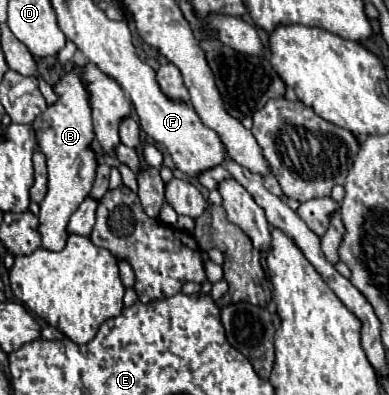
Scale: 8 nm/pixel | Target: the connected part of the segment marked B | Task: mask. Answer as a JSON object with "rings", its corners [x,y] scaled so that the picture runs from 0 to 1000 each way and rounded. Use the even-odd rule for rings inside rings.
{"rings":[[[188,165],[183,180],[162,185],[157,200],[136,215],[147,235],[147,256],[126,266],[121,286],[100,291],[85,306],[95,372],[111,382],[121,403],[121,494],[100,514],[100,590],[111,605],[111,625],[126,635],[157,635],[172,610],[172,565],[177,549],[198,534],[203,514],[229,499],[229,484],[249,438],[249,387],[234,377],[244,352],[239,311],[234,311],[234,246],[224,241],[224,215],[208,200],[213,165]]]}

